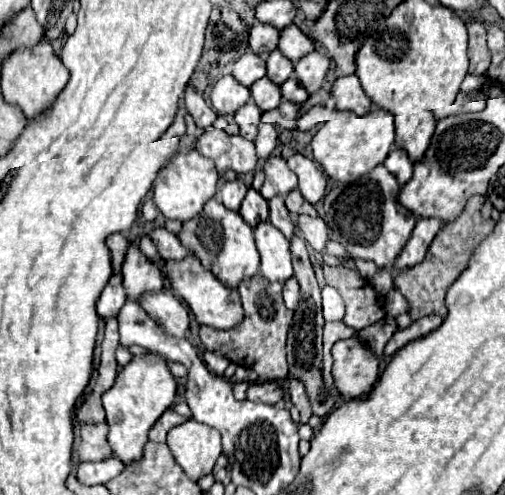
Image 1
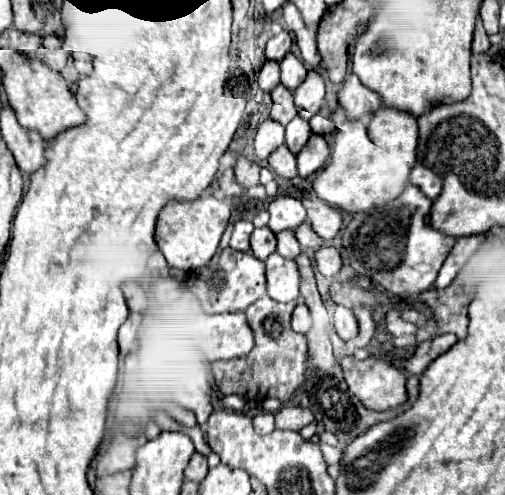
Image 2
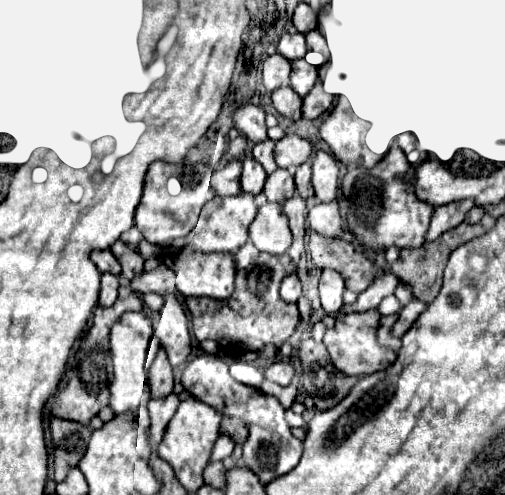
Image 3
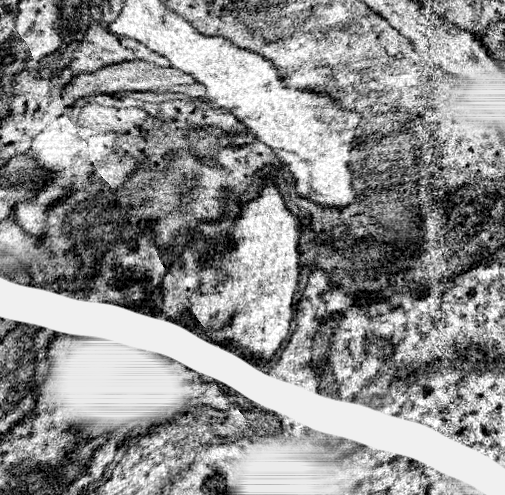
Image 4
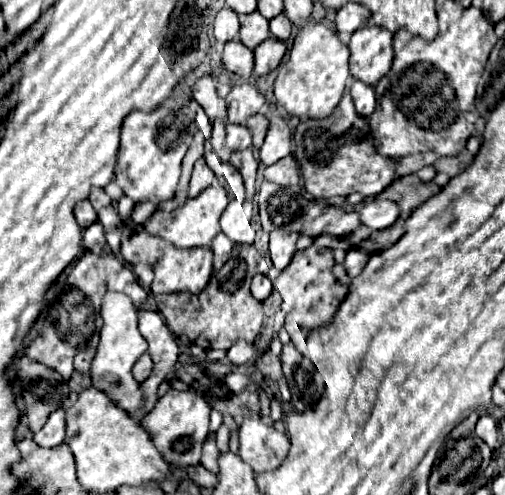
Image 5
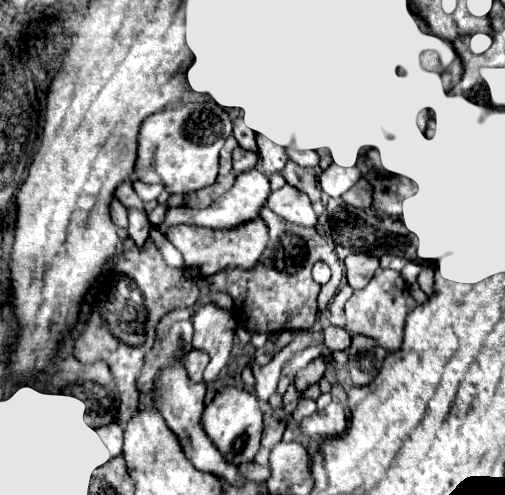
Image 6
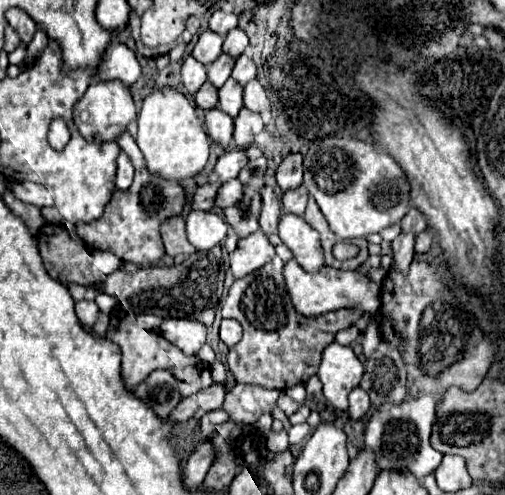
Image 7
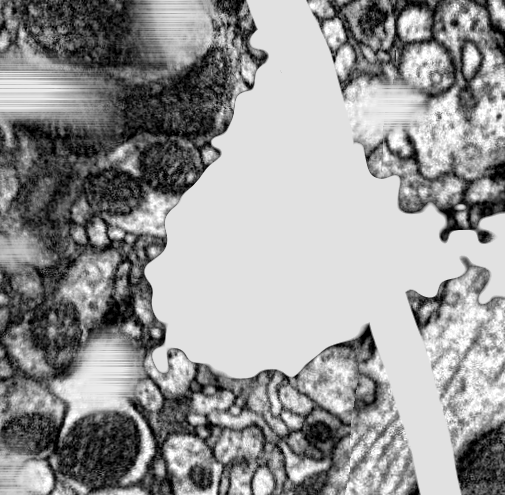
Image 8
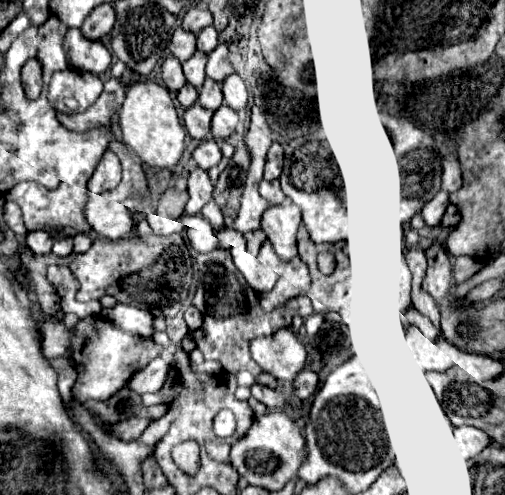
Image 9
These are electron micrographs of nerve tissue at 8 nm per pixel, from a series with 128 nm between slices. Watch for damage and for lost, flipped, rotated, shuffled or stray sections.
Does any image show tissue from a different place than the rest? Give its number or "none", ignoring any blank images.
4

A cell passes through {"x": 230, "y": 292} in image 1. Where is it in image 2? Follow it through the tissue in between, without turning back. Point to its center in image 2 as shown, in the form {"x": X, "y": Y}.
{"x": 220, "y": 336}

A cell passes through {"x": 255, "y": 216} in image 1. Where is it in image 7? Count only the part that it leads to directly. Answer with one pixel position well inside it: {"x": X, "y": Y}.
{"x": 289, "y": 173}

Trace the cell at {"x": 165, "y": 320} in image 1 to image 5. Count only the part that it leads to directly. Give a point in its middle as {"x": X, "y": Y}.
{"x": 163, "y": 344}

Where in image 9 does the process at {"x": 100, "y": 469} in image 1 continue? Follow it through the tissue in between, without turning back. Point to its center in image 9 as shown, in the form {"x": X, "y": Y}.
{"x": 468, "y": 441}

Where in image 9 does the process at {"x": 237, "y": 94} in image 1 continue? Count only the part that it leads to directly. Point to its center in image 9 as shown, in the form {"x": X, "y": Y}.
{"x": 234, "y": 91}

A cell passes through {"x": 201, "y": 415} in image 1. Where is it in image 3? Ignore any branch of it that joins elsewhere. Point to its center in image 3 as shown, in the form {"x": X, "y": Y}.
{"x": 271, "y": 450}

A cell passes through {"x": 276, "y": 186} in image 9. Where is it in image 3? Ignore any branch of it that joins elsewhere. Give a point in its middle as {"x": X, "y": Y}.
{"x": 226, "y": 183}

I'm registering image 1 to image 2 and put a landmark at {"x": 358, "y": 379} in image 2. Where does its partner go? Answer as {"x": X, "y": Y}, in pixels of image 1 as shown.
{"x": 338, "y": 358}

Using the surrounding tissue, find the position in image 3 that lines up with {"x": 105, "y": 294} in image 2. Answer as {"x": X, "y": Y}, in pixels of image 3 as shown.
{"x": 80, "y": 264}

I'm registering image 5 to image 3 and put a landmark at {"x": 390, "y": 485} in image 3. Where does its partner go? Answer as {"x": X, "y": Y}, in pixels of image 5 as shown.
{"x": 366, "y": 489}

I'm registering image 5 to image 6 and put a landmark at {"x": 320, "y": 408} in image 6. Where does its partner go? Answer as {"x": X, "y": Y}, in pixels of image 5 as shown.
{"x": 269, "y": 432}

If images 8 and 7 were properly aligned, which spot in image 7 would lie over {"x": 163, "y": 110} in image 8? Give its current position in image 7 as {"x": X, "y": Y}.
{"x": 336, "y": 108}

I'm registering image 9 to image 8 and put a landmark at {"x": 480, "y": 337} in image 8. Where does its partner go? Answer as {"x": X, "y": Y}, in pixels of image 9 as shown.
{"x": 9, "y": 354}

